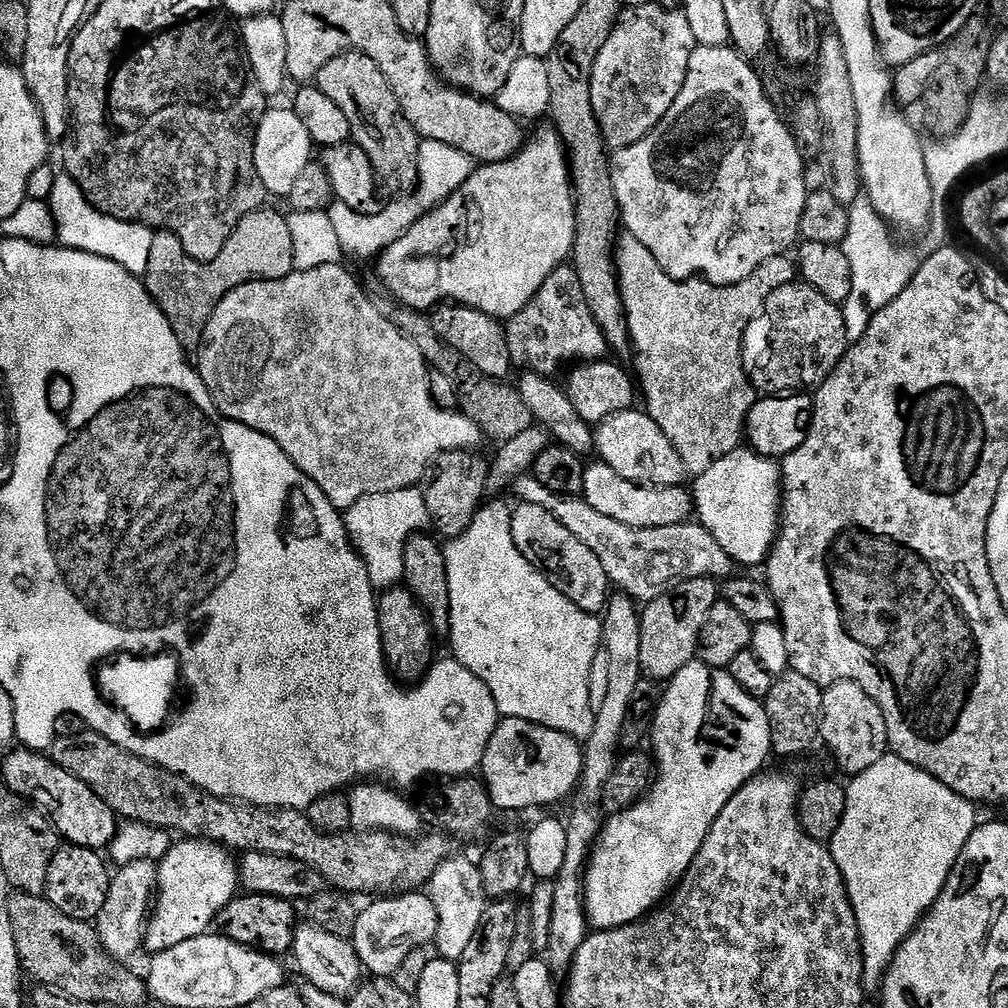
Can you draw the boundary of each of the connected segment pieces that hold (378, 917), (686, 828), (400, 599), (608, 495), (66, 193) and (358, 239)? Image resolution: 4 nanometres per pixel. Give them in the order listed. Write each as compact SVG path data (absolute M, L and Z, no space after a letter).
M420 890L388 894L373 900L376 900L373 904L365 908L363 905L359 909L351 941L356 947L361 965L367 971L369 968L376 976L390 978L409 954L414 954L414 950L419 948L428 948L435 941L438 934L438 910L431 895Z
M693 662L682 666L682 670L678 670L678 674L674 674L674 678L667 681L665 688L668 689L665 690L664 694L662 692L662 695L659 697L656 714L652 718L652 730L650 733L650 744L652 740L650 752L654 757L654 772L656 775L654 789L651 789L649 795L636 803L635 806L622 812L613 813L603 823L600 836L593 845L592 855L589 857L589 864L585 869L585 915L588 917L589 923L595 929L601 931L622 928L628 924L636 923L637 920L643 920L675 889L686 870L689 869L690 863L698 854L698 850L702 846L710 826L714 826L718 814L722 814L726 802L730 802L730 798L734 798L736 791L747 780L751 780L753 776L763 769L760 767L767 762L768 756L770 757L772 752L772 735L770 734L767 707L761 701L754 699L750 694L746 694L746 690L742 690L742 686L738 686L738 682L734 682L734 678L730 678L730 674L725 669L711 668L705 664Z
M397 586L381 591L378 596L378 622L384 643L384 657L388 659L389 669L397 681L419 682L428 675L434 663L432 640L434 633L428 615L414 598L407 586Z
M603 462L595 463L589 463L585 467L582 499L591 508L598 510L598 514L606 514L606 518L615 518L616 521L635 528L683 524L693 515L694 501L687 487L641 486L622 478L622 474L614 474L614 470L610 470L610 466L606 466Z
M66 174L57 175L50 207L56 219L56 238L63 247L110 258L110 262L118 262L118 266L130 270L130 274L143 277L150 262L150 245L156 237L156 232L147 224L131 224L128 220L102 214L89 202L78 182Z
M421 140L418 150L418 187L411 194L401 195L393 204L385 203L378 214L373 216L359 216L350 206L336 202L327 209L330 222L338 234L338 242L342 250L349 257L357 256L360 260L375 261L380 253L386 251L414 222L418 222L432 209L437 208L450 194L459 190L464 182L470 178L474 170L474 162L462 150L454 150L442 142Z

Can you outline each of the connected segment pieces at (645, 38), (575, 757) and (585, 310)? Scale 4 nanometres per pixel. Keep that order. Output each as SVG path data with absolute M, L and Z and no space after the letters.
M650 2L637 8L625 7L621 11L610 38L606 38L606 46L602 46L602 51L598 53L598 62L594 62L594 74L590 82L594 118L598 118L598 126L602 126L602 138L608 143L609 149L634 146L634 142L649 136L658 122L666 118L666 110L674 106L674 98L678 98L678 93L686 82L686 74L690 70L690 54L694 54L697 46L683 10L666 10L655 2Z
M504 718L497 723L486 746L480 772L495 809L548 806L575 791L583 772L583 749L579 741L558 730L531 724L529 720Z
M571 266L556 268L554 274L550 274L550 278L546 278L546 282L542 282L538 294L534 294L532 301L521 312L508 317L506 331L513 365L524 372L536 372L540 376L549 378L557 375L555 372L559 370L560 364L572 366L577 362L603 360L610 352L606 338L602 334L594 314L590 312L586 294L582 294L582 282L578 282L578 274Z

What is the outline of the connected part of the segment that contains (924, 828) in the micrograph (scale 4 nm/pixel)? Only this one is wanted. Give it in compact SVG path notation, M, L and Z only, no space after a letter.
M885 754L882 758L878 758L878 762L874 762L874 766L870 766L870 770L862 770L857 776L853 776L847 781L846 814L842 814L842 826L838 826L838 830L830 842L830 851L834 862L838 862L838 870L846 882L848 897L854 906L854 918L860 931L860 949L864 955L865 989L872 990L872 988L879 989L881 987L884 974L891 966L893 958L896 957L896 951L904 944L906 937L919 926L920 921L942 894L966 842L970 842L970 834L974 834L974 830L978 827L976 812L978 812L977 805L973 804L971 800L954 794L954 790L950 790L950 786L942 786L942 782L938 782L938 778L926 774L918 766L910 766L910 762L898 758L895 754Z

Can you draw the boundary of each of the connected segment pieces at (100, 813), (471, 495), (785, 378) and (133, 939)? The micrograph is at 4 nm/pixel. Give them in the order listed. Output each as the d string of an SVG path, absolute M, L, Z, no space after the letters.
M23 746L13 747L3 757L2 764L6 787L47 813L52 825L67 843L97 850L111 845L116 836L118 817L110 806L106 806L106 802L102 802L102 798L98 798L98 794L94 794L94 790L90 790L90 786L86 786L86 782L62 770L62 766L54 763L45 753L32 752Z
M475 451L442 452L427 470L422 491L426 498L426 510L431 527L441 537L458 538L474 522L488 492L489 461L476 456Z
M793 282L774 290L774 294L766 298L762 316L768 319L768 336L757 330L749 330L744 335L744 369L757 393L796 394L801 390L815 389L840 365L840 359L850 347L841 305L822 298L818 290L806 283Z
M151 860L137 864L126 864L120 873L112 876L112 884L106 894L106 906L102 906L94 927L100 933L100 941L105 950L116 960L128 962L128 959L144 948L144 933L148 931L150 913L154 908L154 897L158 892L158 868Z

